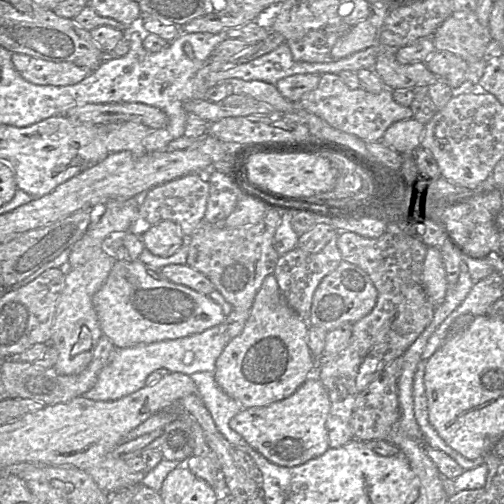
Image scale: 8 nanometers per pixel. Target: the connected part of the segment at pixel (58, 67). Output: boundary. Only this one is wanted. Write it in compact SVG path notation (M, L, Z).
M21 53L12 54L12 63L25 80L36 85L74 85L91 72L71 62L47 61Z

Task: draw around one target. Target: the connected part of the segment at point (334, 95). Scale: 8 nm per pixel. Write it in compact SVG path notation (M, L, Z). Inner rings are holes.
M320 75L317 87L306 93L298 102L296 109L312 113L326 121L331 127L354 135L365 143L381 141L385 131L400 120L413 118L410 106L402 106L393 98L393 91L385 88L380 93L370 93L362 88L349 88L338 75Z

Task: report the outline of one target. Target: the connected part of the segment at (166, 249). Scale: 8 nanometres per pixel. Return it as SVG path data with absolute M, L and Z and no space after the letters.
M164 220L150 226L141 235L145 248L153 255L170 257L186 242L178 224L170 220Z

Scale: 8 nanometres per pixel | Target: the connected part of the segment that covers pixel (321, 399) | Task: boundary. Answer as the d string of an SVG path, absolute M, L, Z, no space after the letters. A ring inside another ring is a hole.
M311 376L287 398L264 407L242 408L229 426L270 462L293 467L329 449L326 420L330 406L328 389L317 376Z

